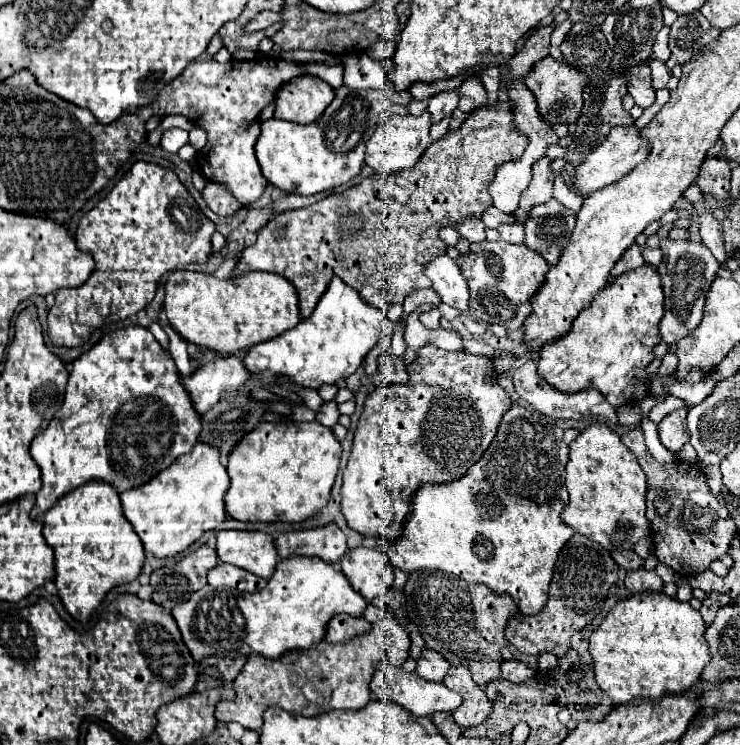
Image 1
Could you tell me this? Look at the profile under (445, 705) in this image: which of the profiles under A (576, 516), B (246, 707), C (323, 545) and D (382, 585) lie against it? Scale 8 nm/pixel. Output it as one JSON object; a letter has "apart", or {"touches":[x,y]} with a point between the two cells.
{"A":"apart","B":{"touches":[376,671]},"C":"apart","D":"apart"}

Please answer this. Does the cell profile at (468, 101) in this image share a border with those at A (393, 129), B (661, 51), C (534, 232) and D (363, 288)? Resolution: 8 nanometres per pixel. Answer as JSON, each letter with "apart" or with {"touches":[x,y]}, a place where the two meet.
{"A":"apart","B":"apart","C":"apart","D":{"touches":[468,116]}}

